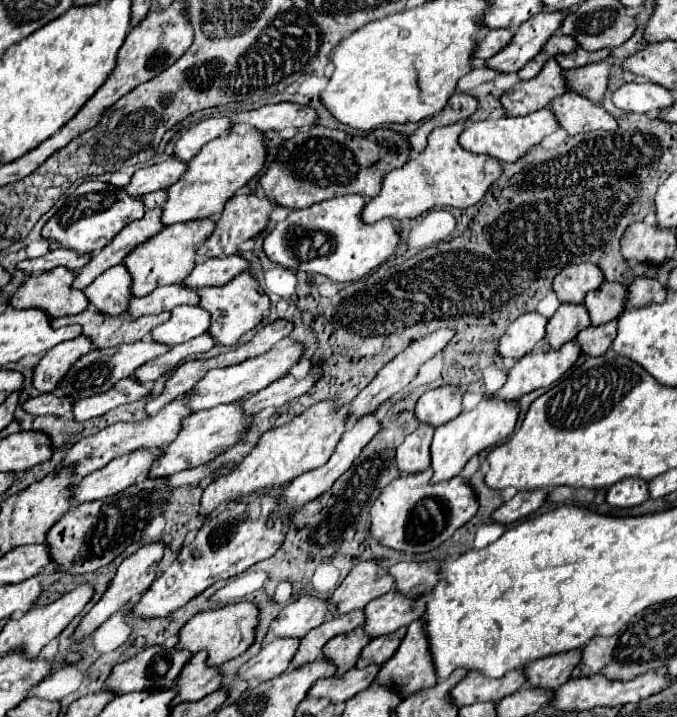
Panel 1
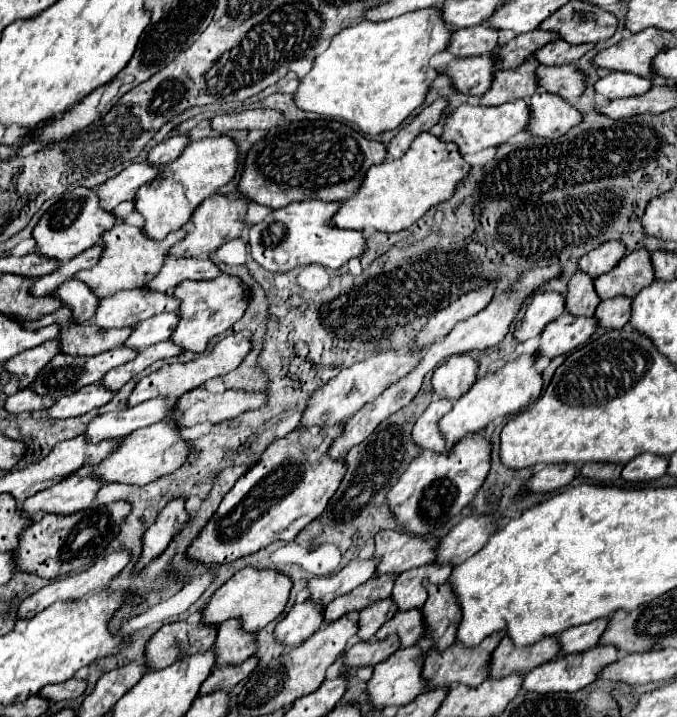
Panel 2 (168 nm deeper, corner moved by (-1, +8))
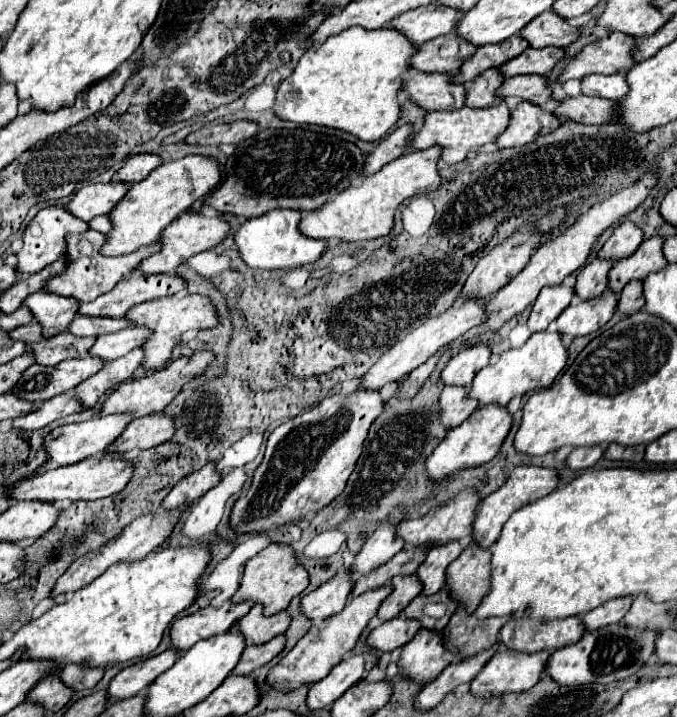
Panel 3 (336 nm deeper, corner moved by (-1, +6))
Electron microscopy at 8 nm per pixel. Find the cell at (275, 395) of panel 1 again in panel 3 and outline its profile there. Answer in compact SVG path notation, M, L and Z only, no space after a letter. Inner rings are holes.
M155 413L147 417L133 419L125 431L105 449L105 453L127 453L131 449L149 449L165 443L173 435L173 417Z

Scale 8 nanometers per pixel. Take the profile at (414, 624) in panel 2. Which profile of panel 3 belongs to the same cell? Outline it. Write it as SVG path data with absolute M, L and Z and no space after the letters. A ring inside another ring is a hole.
M443 587L441 591L433 593L433 595L417 595L401 613L403 617L409 619L419 619L423 623L425 629L443 629L453 611L459 607L459 603L455 599L451 599L449 591Z

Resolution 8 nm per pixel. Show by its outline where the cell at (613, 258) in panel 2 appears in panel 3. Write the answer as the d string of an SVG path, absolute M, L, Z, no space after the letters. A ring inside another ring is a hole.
M623 221L621 225L615 227L613 235L599 251L599 257L619 261L619 259L631 255L641 245L641 241L643 241L643 231L633 221Z

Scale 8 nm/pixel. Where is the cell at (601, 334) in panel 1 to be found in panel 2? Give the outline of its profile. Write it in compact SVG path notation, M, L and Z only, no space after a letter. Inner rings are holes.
M627 297L601 301L595 311L595 319L599 327L605 327L605 329L623 329L629 317L631 317L631 299Z

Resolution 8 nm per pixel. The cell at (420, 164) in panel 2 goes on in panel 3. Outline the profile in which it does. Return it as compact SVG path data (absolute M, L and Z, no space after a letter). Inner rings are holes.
M431 147L425 151L413 151L407 157L399 157L377 173L363 177L357 185L347 187L333 199L329 199L323 207L305 213L299 221L299 231L311 239L325 239L325 241L363 241L363 239L377 239L389 235L393 227L393 215L401 201L415 197L419 193L431 193L439 189L439 173L437 173L437 159L439 147Z

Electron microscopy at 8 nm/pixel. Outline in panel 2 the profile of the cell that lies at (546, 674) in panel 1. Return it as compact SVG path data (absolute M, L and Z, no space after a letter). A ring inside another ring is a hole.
M599 619L599 621L591 621L587 625L579 625L575 629L563 631L557 637L559 647L561 647L559 657L569 655L569 653L583 653L583 651L591 649L593 645L599 643L599 637L605 627L607 627L607 619Z

